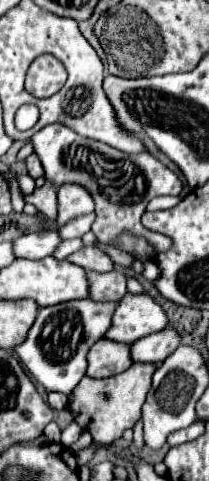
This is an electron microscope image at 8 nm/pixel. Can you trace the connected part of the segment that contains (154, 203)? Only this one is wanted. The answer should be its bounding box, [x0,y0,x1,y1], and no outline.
[147,196,179,212]

